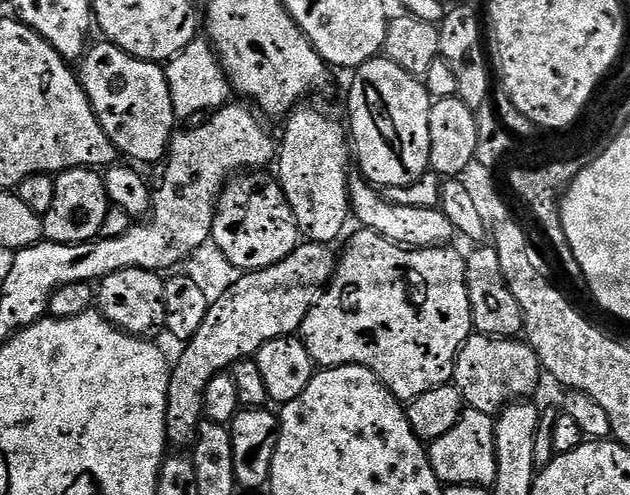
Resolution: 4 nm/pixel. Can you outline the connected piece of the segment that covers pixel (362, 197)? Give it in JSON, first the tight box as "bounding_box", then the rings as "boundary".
{"bounding_box":[349,177,455,249],"boundary":[[[364,177],[350,178],[349,205],[352,218],[354,220],[358,219],[361,222],[358,224],[364,230],[379,233],[384,239],[390,239],[393,243],[400,243],[403,247],[410,249],[416,249],[418,247],[444,247],[454,242],[455,232],[451,221],[447,221],[447,217],[440,209],[436,207],[432,207],[431,209],[411,209],[407,205],[395,205],[391,201],[387,201],[384,194]]]}

